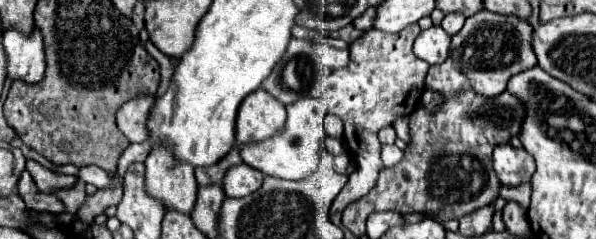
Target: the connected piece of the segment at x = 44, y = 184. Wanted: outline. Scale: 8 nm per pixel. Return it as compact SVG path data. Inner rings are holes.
M28 160L26 170L32 174L36 186L42 192L52 192L54 188L70 188L76 182L76 176L66 176L50 168L42 168L42 164L38 164L36 160Z

